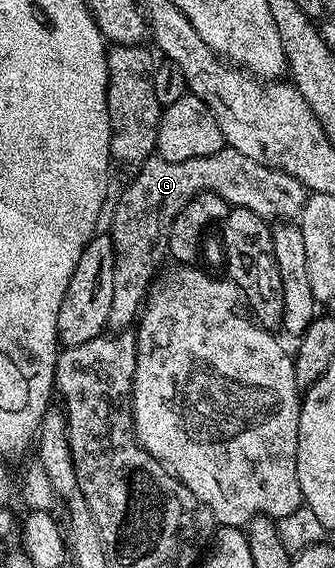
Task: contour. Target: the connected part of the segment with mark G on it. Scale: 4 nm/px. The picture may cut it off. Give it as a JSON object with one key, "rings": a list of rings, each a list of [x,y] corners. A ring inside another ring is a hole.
{"rings":[[[228,147],[203,159],[183,159],[183,163],[171,163],[154,155],[126,185],[129,186],[126,187],[125,194],[122,195],[121,202],[113,213],[113,229],[111,228],[115,251],[115,287],[111,290],[108,328],[113,331],[128,330],[138,320],[145,303],[146,292],[162,268],[161,260],[166,260],[167,257],[165,236],[169,234],[173,220],[181,214],[183,207],[187,207],[190,199],[200,193],[214,193],[229,206],[253,211],[255,215],[266,219],[297,219],[300,218],[307,196],[305,186],[296,181],[290,173],[280,169],[268,169],[263,163],[255,163],[255,159],[247,159],[247,155],[239,155],[239,151]]]}

